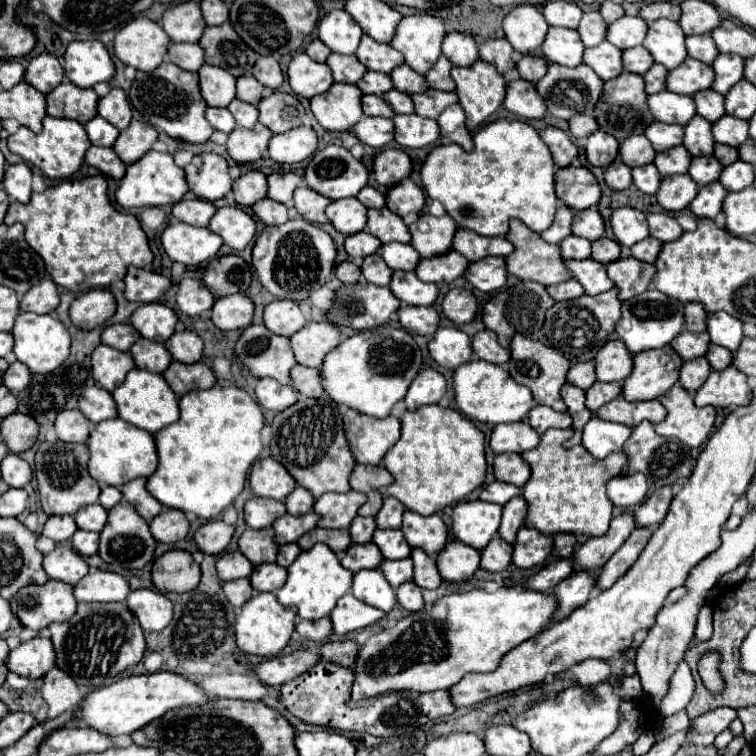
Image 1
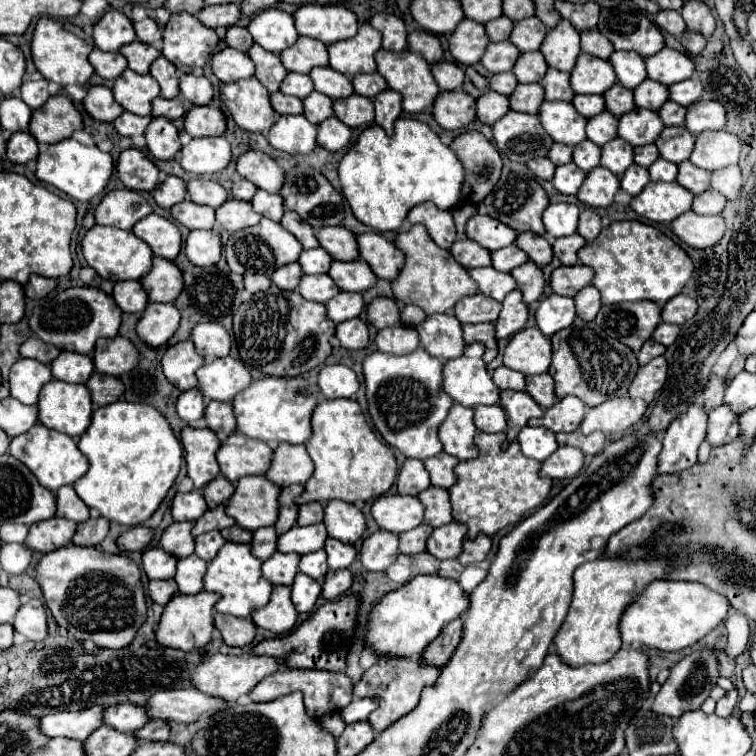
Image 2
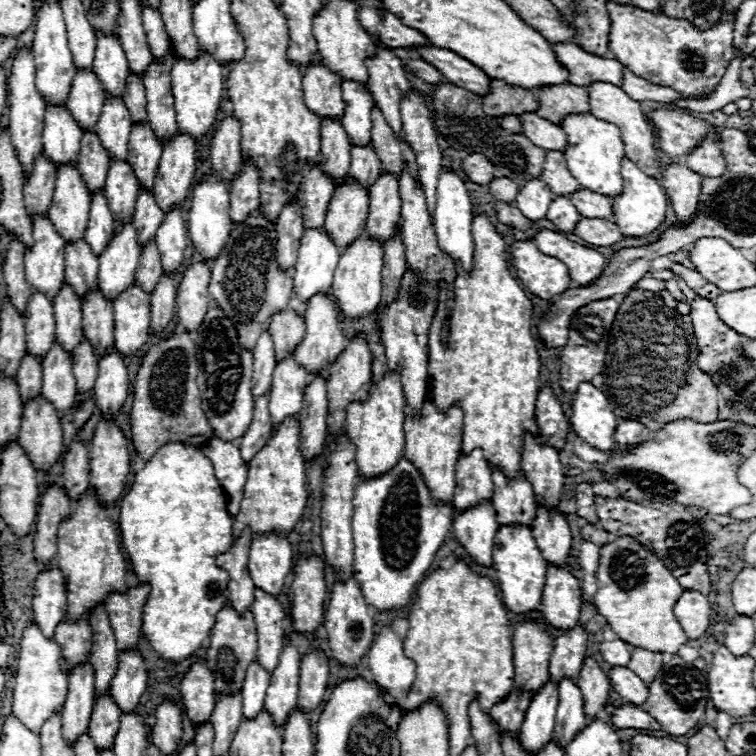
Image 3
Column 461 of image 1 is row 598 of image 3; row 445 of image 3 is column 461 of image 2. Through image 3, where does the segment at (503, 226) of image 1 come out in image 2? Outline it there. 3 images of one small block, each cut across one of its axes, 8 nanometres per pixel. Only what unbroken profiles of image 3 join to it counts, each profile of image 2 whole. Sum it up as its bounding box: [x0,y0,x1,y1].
[338,118,464,232]

